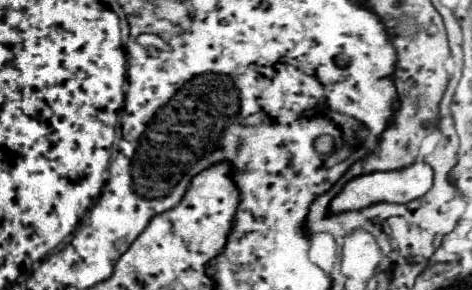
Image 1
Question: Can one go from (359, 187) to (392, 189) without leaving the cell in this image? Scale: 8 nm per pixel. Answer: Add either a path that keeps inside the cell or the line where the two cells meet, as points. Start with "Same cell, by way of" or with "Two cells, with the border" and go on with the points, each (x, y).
Same cell, by way of (376, 189)

